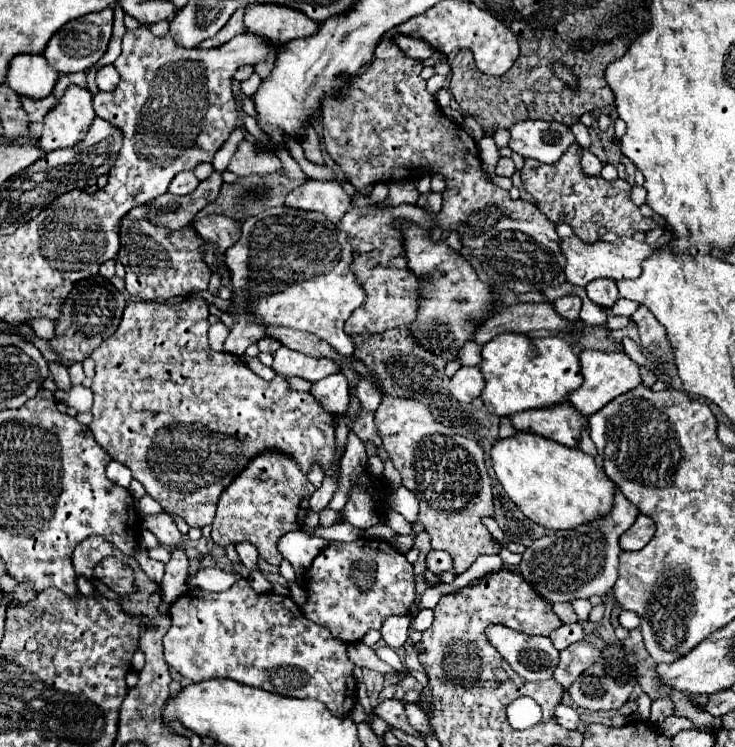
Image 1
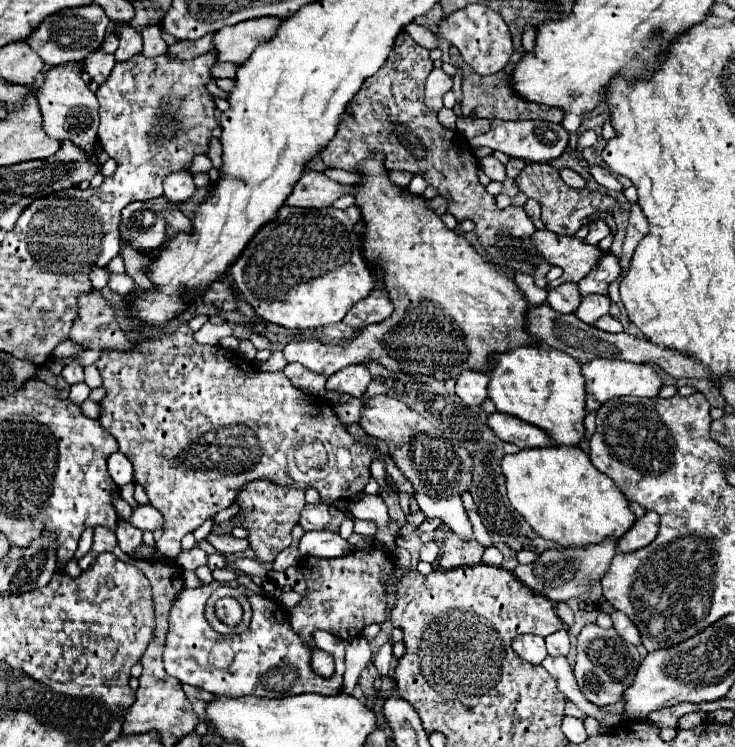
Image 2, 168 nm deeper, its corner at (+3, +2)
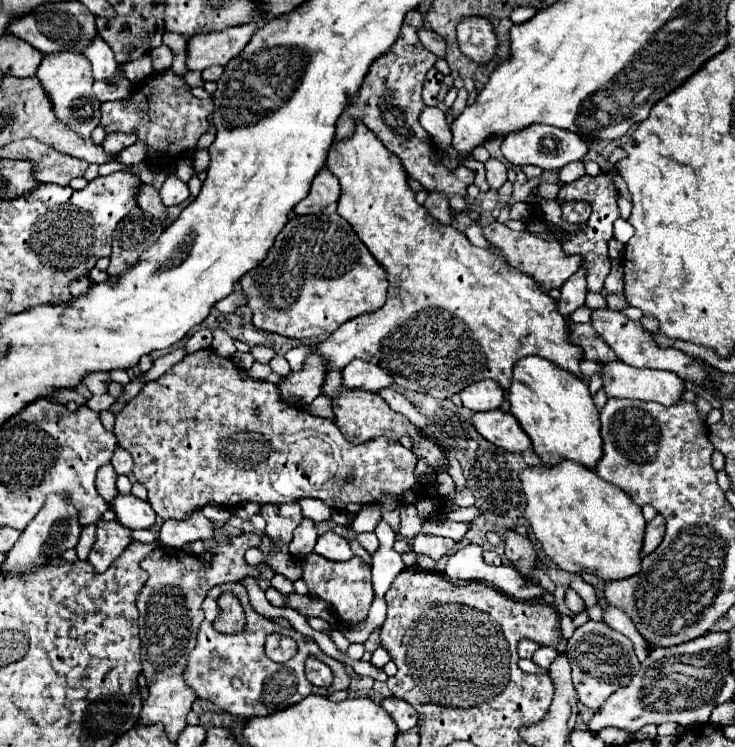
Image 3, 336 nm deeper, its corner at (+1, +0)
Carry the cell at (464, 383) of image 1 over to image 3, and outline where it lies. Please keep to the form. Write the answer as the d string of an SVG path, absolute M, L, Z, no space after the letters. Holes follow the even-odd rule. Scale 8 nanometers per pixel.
M481 380L475 382L471 386L467 386L461 394L463 406L473 410L473 412L487 412L487 410L495 410L503 404L505 400L505 392L501 390L501 386L493 380Z

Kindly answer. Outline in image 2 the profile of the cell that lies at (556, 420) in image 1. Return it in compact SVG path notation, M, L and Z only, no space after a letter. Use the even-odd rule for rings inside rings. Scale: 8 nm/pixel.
M501 412L489 414L489 426L503 442L513 442L519 448L551 446L551 438L547 438L547 432L541 432L533 424L527 424L525 420L519 420Z

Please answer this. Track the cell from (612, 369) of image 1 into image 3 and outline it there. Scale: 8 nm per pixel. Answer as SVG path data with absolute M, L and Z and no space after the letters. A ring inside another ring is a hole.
M615 360L603 366L603 390L609 398L653 400L663 406L673 406L681 400L685 384L669 370L635 368Z

